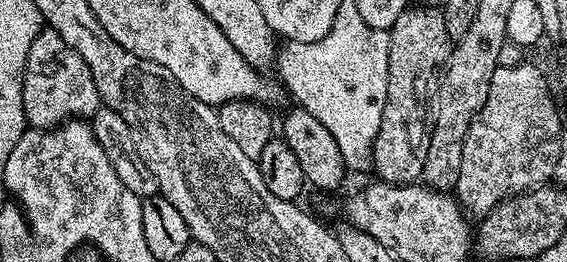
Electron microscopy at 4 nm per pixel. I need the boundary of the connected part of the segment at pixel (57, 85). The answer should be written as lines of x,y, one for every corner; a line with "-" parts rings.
41,27
40,33
30,46
30,54
26,54
26,66
22,69
20,81
20,110
28,128
59,128
73,118
90,118
101,107
98,86
94,86
94,74
90,74
90,66
53,28

